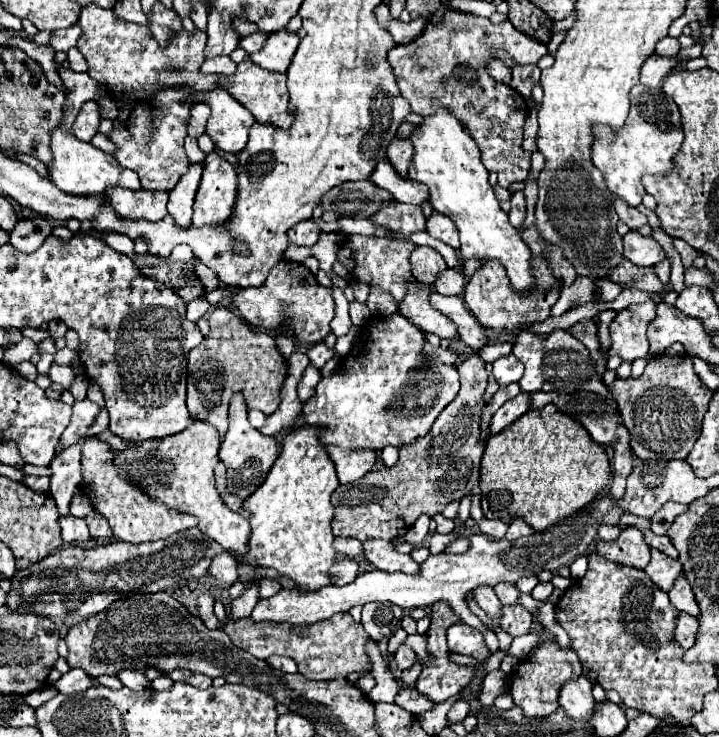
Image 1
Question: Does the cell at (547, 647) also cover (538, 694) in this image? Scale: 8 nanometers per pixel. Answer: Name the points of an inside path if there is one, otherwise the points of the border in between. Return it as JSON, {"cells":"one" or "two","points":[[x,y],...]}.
{"cells":"one","points":[[542,669],[536,694]]}

